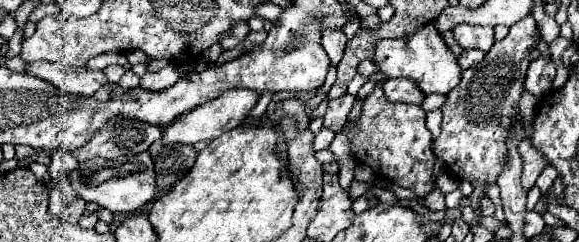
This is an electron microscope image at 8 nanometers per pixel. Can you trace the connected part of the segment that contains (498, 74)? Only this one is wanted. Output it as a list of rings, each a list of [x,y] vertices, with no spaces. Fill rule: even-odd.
[[[523,19],[509,29],[503,41],[497,41],[481,61],[481,67],[473,67],[461,73],[461,83],[447,95],[443,103],[441,135],[433,141],[433,151],[441,161],[453,161],[457,177],[471,181],[473,193],[469,197],[471,207],[477,211],[483,193],[483,183],[495,183],[505,163],[505,139],[511,129],[513,115],[519,109],[523,77],[529,67],[529,51],[537,47],[535,19]]]

